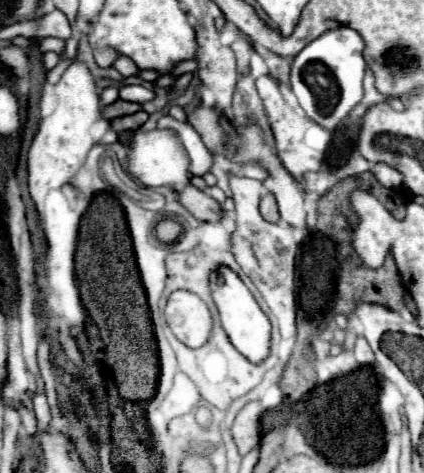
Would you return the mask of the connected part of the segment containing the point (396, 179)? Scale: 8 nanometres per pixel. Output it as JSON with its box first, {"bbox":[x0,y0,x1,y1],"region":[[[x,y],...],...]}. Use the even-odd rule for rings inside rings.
{"bbox":[371,163,403,189],"region":[[[375,163],[371,165],[371,173],[377,177],[377,181],[383,185],[383,187],[389,187],[389,189],[397,189],[403,185],[403,175],[389,167],[387,163]]]}

